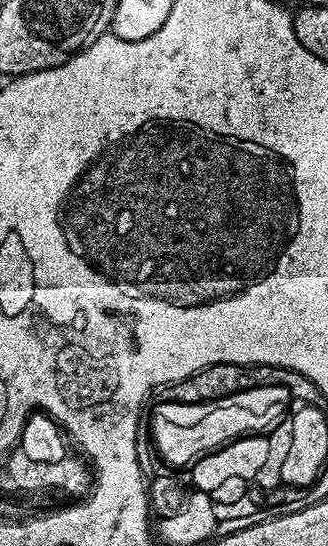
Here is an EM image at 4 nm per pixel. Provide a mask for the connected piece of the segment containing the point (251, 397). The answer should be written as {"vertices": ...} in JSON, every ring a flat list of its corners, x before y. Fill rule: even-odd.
{"vertices":[[268,387,250,388,218,400,219,407,224,407,224,403,228,403,228,407,248,407,248,403,252,403,252,423,248,423,248,427,240,427,240,414,236,411,228,411,228,415,220,415,220,419,212,419,212,415,208,415,208,403,196,406,198,417,194,421,186,418,186,407,182,404,153,406,156,436,160,439,160,447,164,447,164,455,168,455,172,463,176,463,176,459,180,459,180,463,188,463,188,459,200,459,200,455,210,455,212,449,220,447,220,443,228,443,228,435,240,435,240,431,252,431,252,435,256,435,256,431,260,431,268,419,276,419,276,415,280,415,280,407,284,407,284,391,272,391],[224,419,228,419,228,423,224,423]]}

